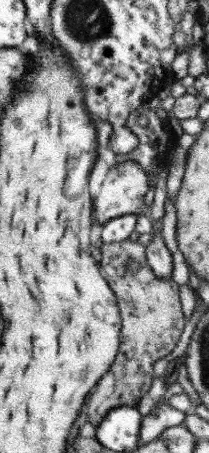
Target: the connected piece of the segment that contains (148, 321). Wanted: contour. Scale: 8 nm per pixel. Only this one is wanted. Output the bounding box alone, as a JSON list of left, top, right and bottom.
[85,240,186,428]

